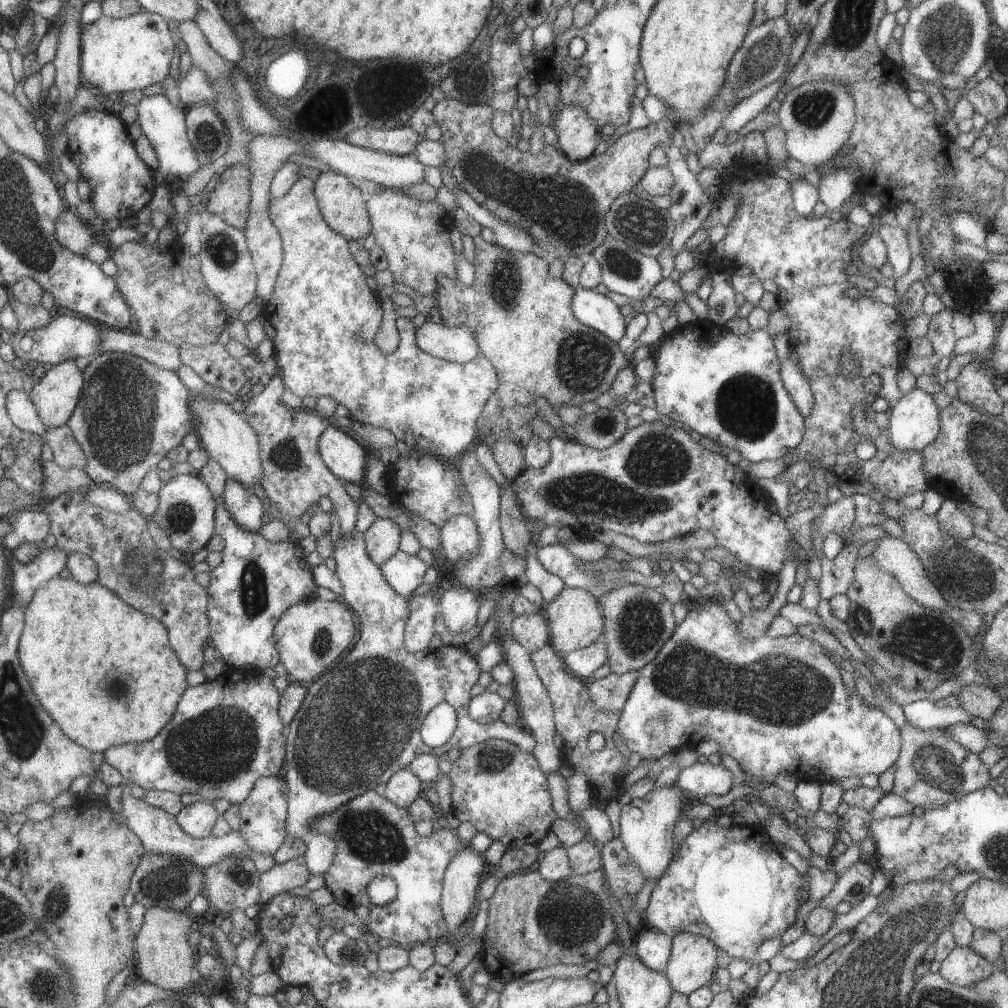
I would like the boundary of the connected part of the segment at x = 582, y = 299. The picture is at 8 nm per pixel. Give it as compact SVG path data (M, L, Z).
M574 289L570 302L573 316L593 330L604 334L610 341L616 342L623 336L625 320L619 313L619 307L607 296L596 289Z

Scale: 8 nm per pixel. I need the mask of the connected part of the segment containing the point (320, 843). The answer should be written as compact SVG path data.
M313 833L306 841L301 856L311 876L323 874L331 864L336 851L336 844L325 833Z

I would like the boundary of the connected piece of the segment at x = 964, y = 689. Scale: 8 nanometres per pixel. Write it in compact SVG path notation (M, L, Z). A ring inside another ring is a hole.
M978 683L963 684L953 693L954 705L960 706L973 717L987 720L1001 704L1001 696L993 689Z

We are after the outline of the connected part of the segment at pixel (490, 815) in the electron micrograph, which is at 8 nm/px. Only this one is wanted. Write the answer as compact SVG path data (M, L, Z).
M487 739L460 749L460 754L446 774L451 782L451 812L460 821L470 822L477 832L485 833L505 848L519 848L523 844L537 845L557 818L553 810L544 772L532 754L524 753L516 744L503 739Z

